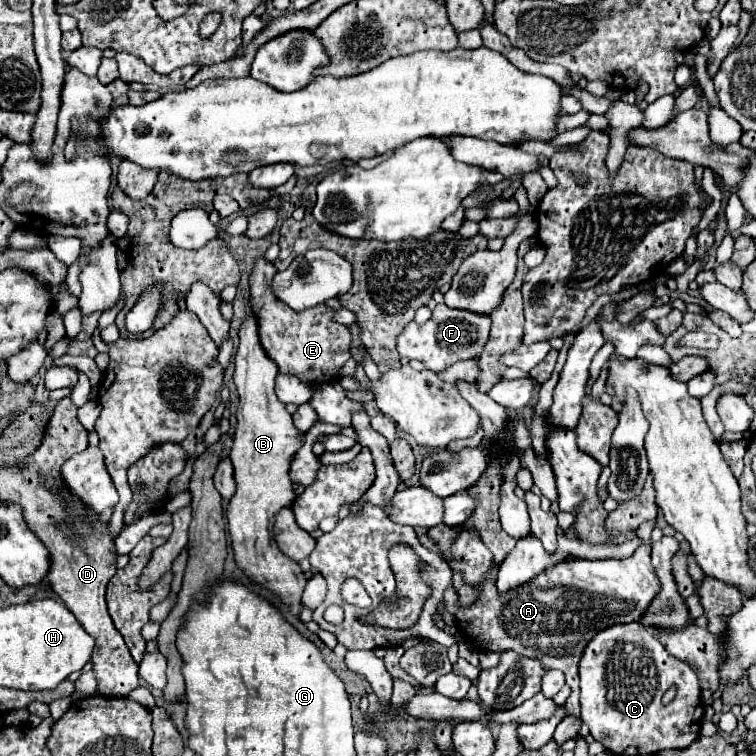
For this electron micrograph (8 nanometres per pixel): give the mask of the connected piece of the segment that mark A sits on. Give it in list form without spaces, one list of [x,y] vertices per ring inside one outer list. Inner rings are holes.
[[[656,520],[644,522],[638,526],[638,538],[642,538],[646,544],[640,546],[630,558],[594,560],[594,562],[592,560],[566,560],[566,562],[560,562],[560,564],[540,572],[532,582],[510,588],[508,592],[498,592],[498,588],[496,588],[498,568],[494,566],[494,556],[482,544],[480,534],[476,530],[462,526],[454,538],[454,544],[450,546],[450,554],[444,554],[442,550],[438,550],[436,542],[426,532],[420,534],[420,542],[424,548],[438,554],[452,568],[452,572],[460,572],[464,584],[468,584],[480,592],[480,598],[474,604],[460,606],[458,604],[458,590],[452,586],[452,582],[444,590],[446,608],[450,614],[456,616],[456,626],[460,630],[460,636],[468,644],[472,644],[478,650],[488,650],[488,652],[498,652],[498,654],[512,650],[518,656],[536,658],[536,660],[540,660],[540,664],[546,670],[562,670],[566,676],[566,684],[572,688],[572,694],[580,694],[578,662],[584,654],[586,644],[594,638],[596,632],[600,632],[604,628],[638,620],[646,612],[650,598],[654,598],[654,594],[658,594],[658,578],[650,566],[650,544],[648,544],[650,532],[654,530],[654,526],[656,526]]]

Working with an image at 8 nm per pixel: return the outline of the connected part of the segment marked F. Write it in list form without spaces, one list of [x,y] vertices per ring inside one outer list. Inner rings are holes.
[[[438,304],[432,312],[432,318],[424,324],[410,322],[396,338],[396,348],[402,358],[416,358],[428,370],[438,372],[454,362],[474,358],[482,352],[490,332],[490,318],[482,314],[470,314],[466,310],[454,310],[446,304]]]

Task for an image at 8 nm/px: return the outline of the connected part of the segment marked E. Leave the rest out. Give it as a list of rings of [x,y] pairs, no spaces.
[[[258,258],[250,272],[250,308],[258,322],[258,336],[266,356],[276,362],[280,374],[294,374],[306,382],[336,380],[338,368],[350,360],[350,332],[346,326],[332,320],[328,306],[314,306],[306,312],[294,312],[286,304],[276,302],[270,282],[276,268],[266,258]]]

